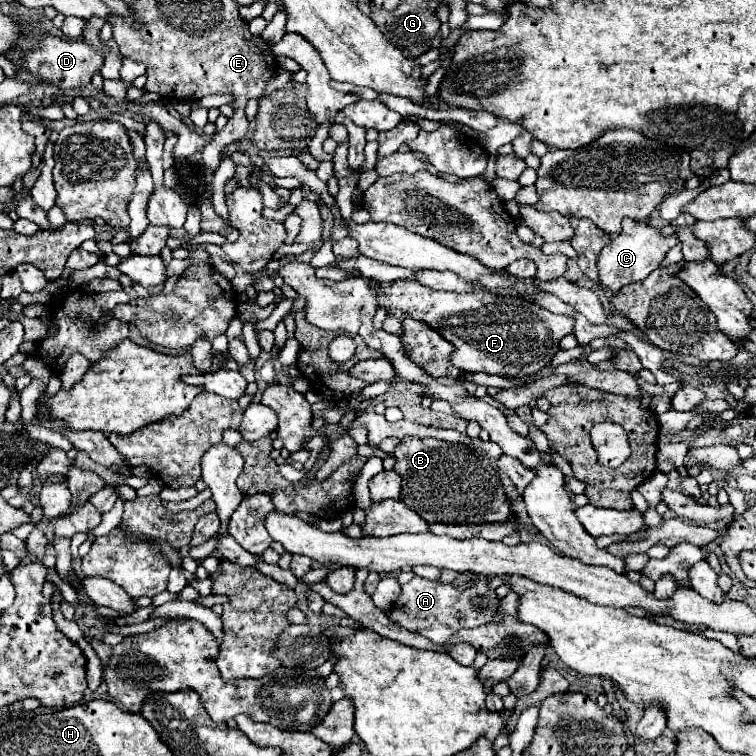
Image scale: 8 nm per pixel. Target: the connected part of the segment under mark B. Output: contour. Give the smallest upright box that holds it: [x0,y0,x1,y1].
[394,437,512,523]

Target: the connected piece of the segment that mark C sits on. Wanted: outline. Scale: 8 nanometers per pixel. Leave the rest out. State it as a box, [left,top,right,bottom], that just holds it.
[598,219,680,293]

